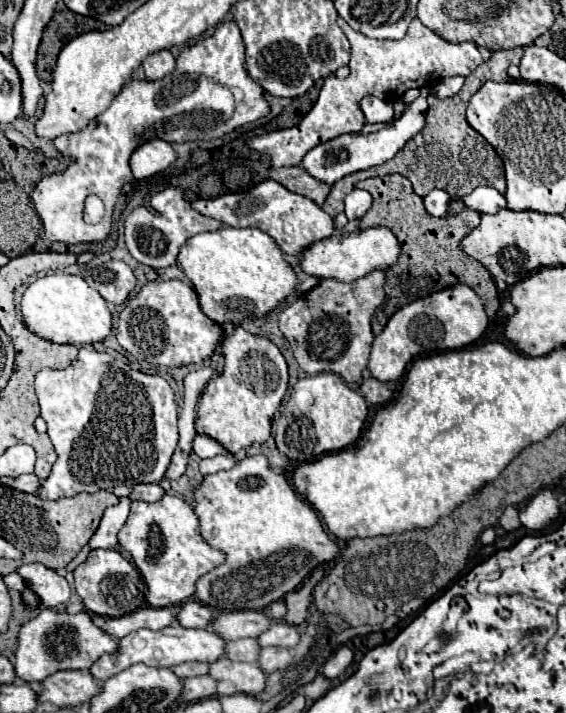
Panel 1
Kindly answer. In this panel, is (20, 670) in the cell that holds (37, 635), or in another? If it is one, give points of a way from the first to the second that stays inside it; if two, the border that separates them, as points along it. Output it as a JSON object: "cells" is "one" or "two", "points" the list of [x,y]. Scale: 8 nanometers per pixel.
{"cells":"one","points":[[27,652]]}

